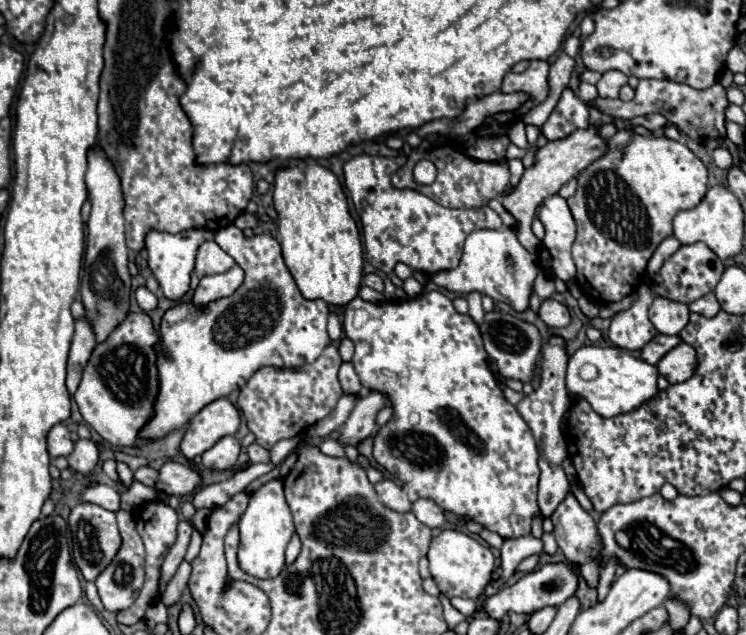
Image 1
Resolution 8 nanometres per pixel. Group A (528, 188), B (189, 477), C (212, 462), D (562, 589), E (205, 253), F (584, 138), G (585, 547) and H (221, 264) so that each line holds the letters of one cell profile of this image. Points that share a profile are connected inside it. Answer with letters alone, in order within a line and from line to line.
A F
B
C
D
E H
G

